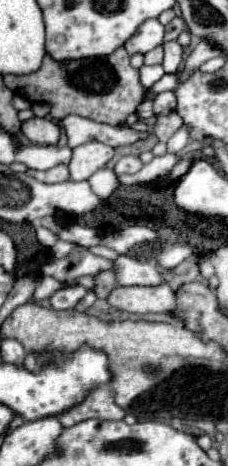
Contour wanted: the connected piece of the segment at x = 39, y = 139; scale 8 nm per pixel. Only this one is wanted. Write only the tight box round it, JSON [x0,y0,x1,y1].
[22,117,60,145]

